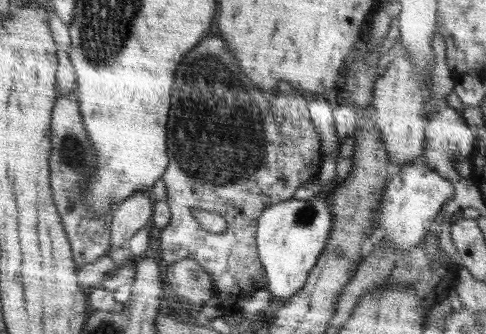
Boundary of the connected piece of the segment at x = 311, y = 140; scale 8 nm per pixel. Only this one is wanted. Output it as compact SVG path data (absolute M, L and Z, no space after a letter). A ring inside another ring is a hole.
M214 34L206 36L178 64L168 116L169 163L161 179L166 183L165 202L171 210L171 219L164 228L155 232L160 240L160 257L168 266L185 258L193 258L199 262L212 279L215 286L214 297L220 299L224 314L242 313L240 302L248 294L258 290L255 288L256 281L264 276L255 240L257 220L265 208L292 198L304 183L319 177L323 156L318 134L314 134L314 126L310 122L300 122L300 106L294 106L294 90L290 90L288 84L278 84L274 102L264 100L258 86L250 84L248 76L244 76L242 68L238 68L238 62L226 48L224 40ZM194 210L217 212L227 222L226 230L220 234L200 231L200 226L193 217Z

